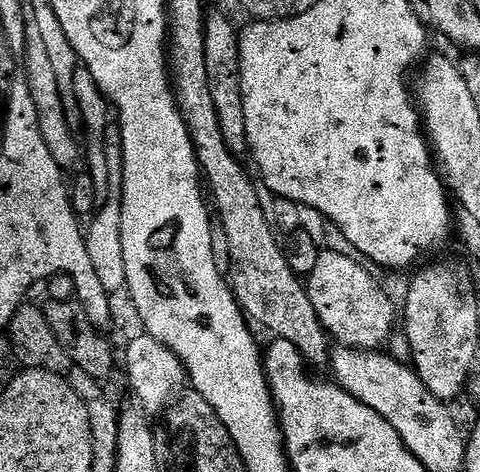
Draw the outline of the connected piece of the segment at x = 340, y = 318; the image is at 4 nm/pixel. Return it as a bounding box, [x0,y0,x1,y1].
[307,249,399,351]

